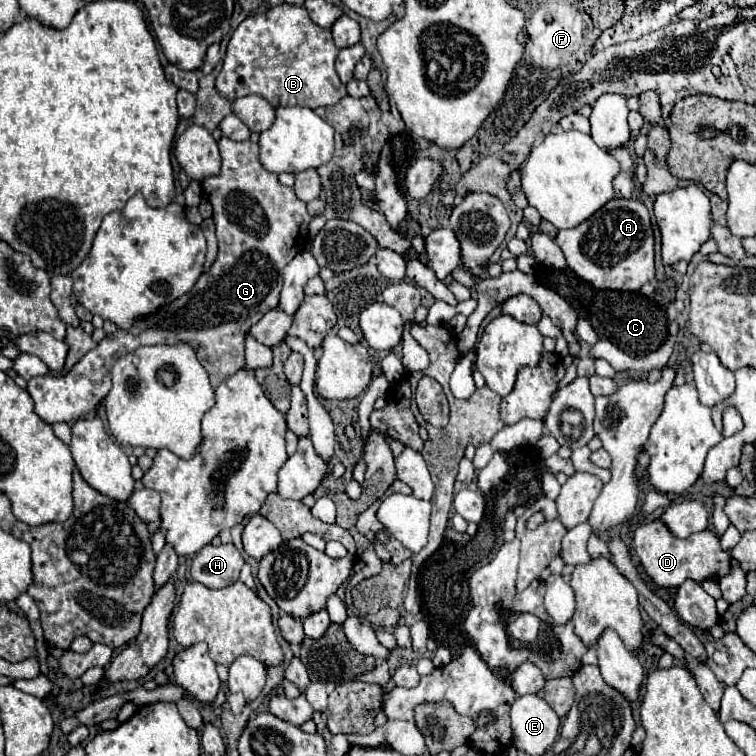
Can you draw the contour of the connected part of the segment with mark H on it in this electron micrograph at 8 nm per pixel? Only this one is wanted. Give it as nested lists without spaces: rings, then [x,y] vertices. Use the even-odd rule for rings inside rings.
[[[232,543],[206,545],[194,557],[190,575],[194,581],[206,585],[208,589],[222,589],[238,579],[242,565],[244,559]]]

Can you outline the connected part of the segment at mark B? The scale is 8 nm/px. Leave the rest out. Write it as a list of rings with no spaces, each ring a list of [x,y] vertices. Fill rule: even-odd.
[[[278,5],[266,13],[244,19],[226,49],[222,73],[216,79],[216,89],[228,101],[246,95],[260,95],[270,105],[298,105],[298,107],[326,107],[334,105],[346,95],[334,69],[338,47],[332,41],[330,29],[312,23],[308,11],[296,5]]]

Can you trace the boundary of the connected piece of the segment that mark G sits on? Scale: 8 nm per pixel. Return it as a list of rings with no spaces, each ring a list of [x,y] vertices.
[[[222,135],[222,139],[218,141],[218,149],[222,155],[222,171],[216,177],[206,177],[202,181],[204,195],[208,197],[208,201],[214,207],[212,219],[216,223],[218,259],[214,261],[210,271],[198,279],[198,283],[194,285],[194,289],[188,295],[168,303],[166,307],[158,309],[156,313],[152,313],[146,319],[136,319],[130,331],[118,329],[114,335],[106,335],[98,343],[98,347],[88,351],[74,365],[74,369],[70,373],[66,373],[64,377],[54,377],[54,375],[32,377],[28,381],[26,391],[30,393],[30,397],[34,401],[34,413],[48,425],[58,423],[58,421],[72,423],[72,421],[84,417],[88,411],[96,409],[100,405],[100,401],[110,391],[112,363],[118,361],[120,357],[126,357],[128,353],[132,353],[134,349],[138,349],[142,345],[158,345],[158,343],[192,345],[198,361],[202,363],[202,367],[206,369],[206,373],[210,377],[212,387],[218,387],[226,377],[230,377],[232,373],[236,373],[238,369],[244,367],[244,337],[246,337],[248,329],[254,323],[258,323],[260,317],[264,317],[264,313],[278,307],[278,297],[280,297],[280,289],[282,289],[282,267],[286,267],[302,251],[304,243],[308,241],[308,223],[312,217],[306,211],[306,203],[296,197],[294,189],[280,185],[278,175],[270,173],[262,167],[260,159],[258,159],[258,143],[254,143],[254,141],[236,143]]]

